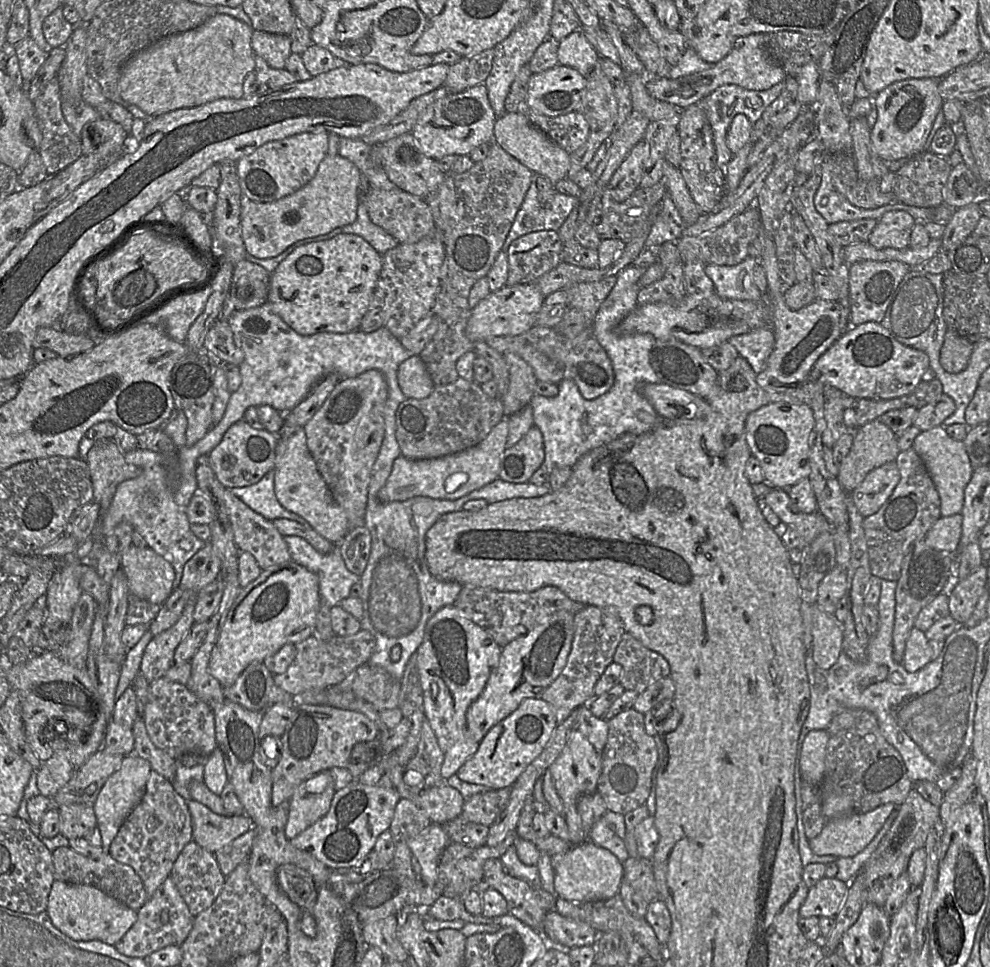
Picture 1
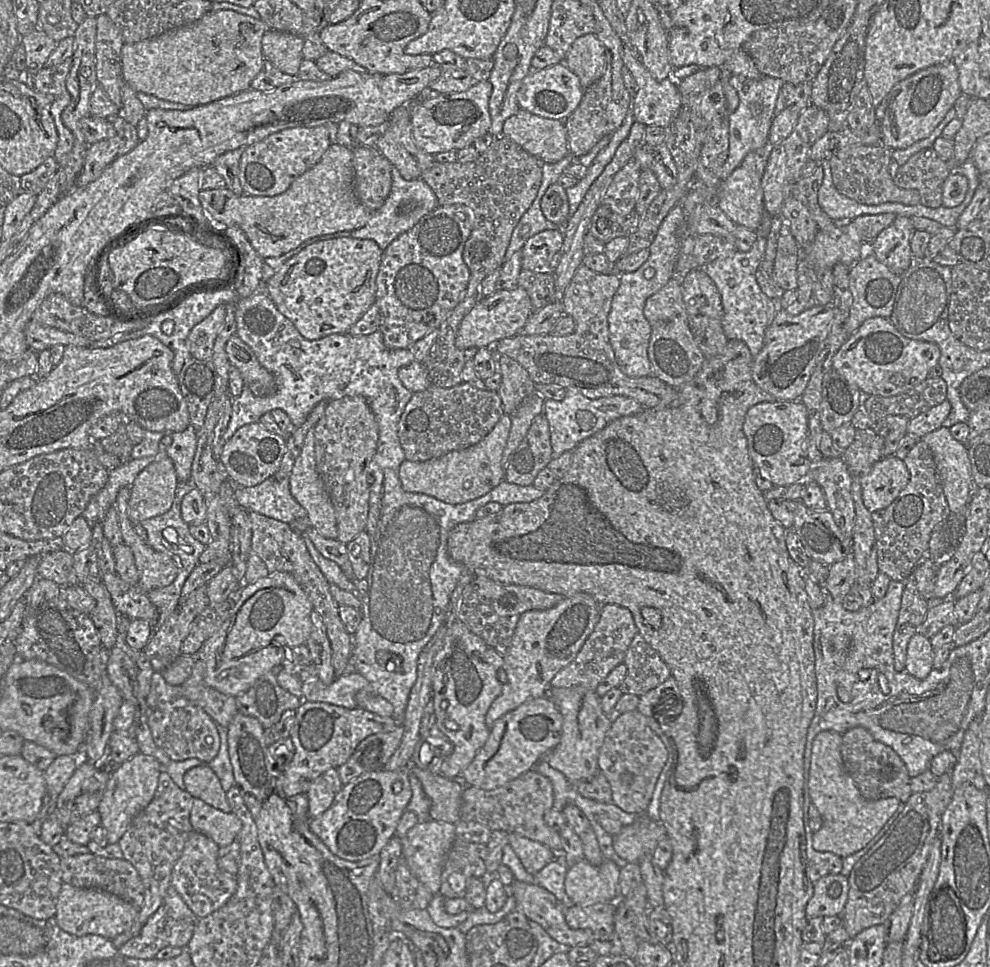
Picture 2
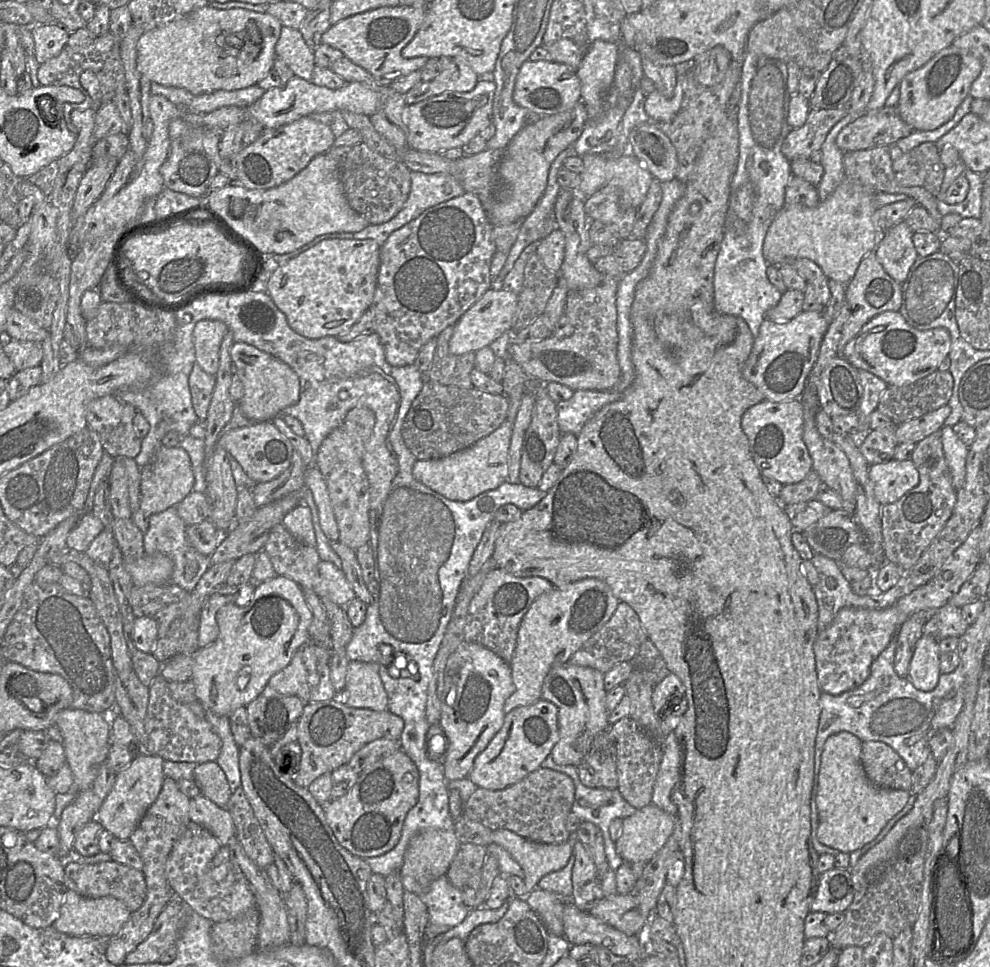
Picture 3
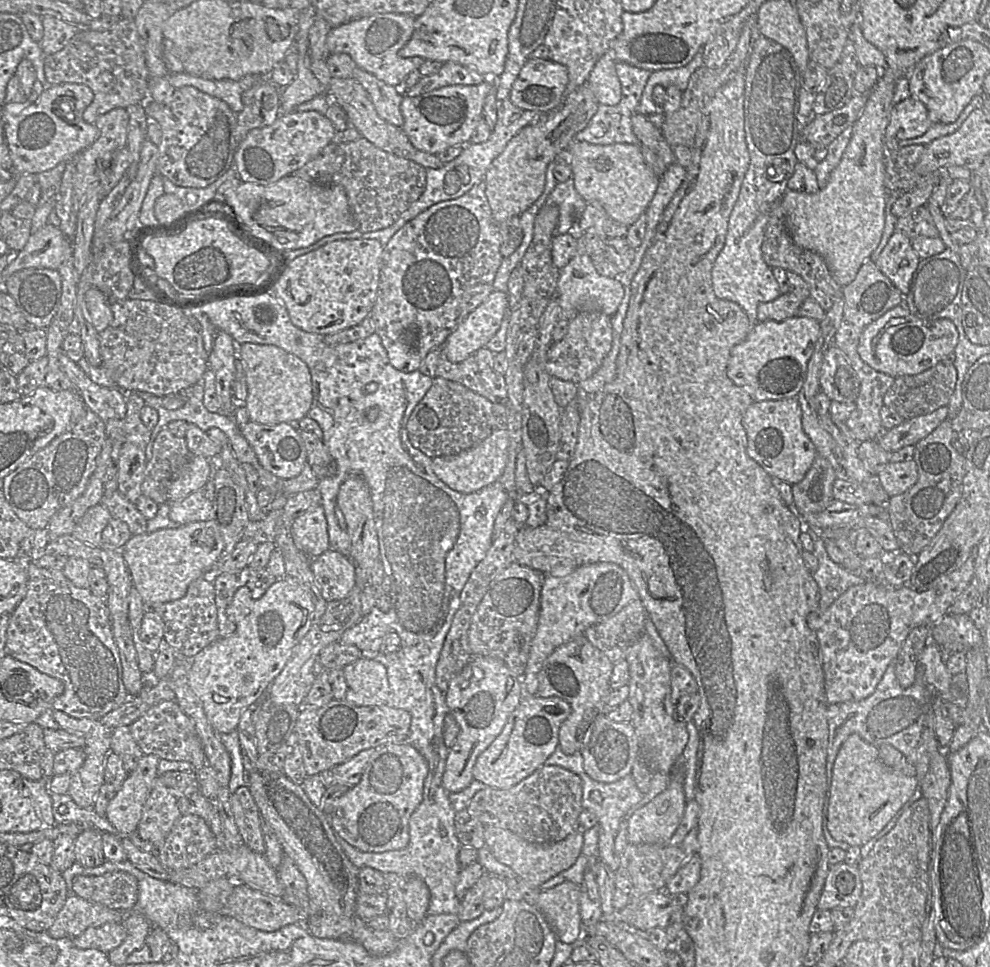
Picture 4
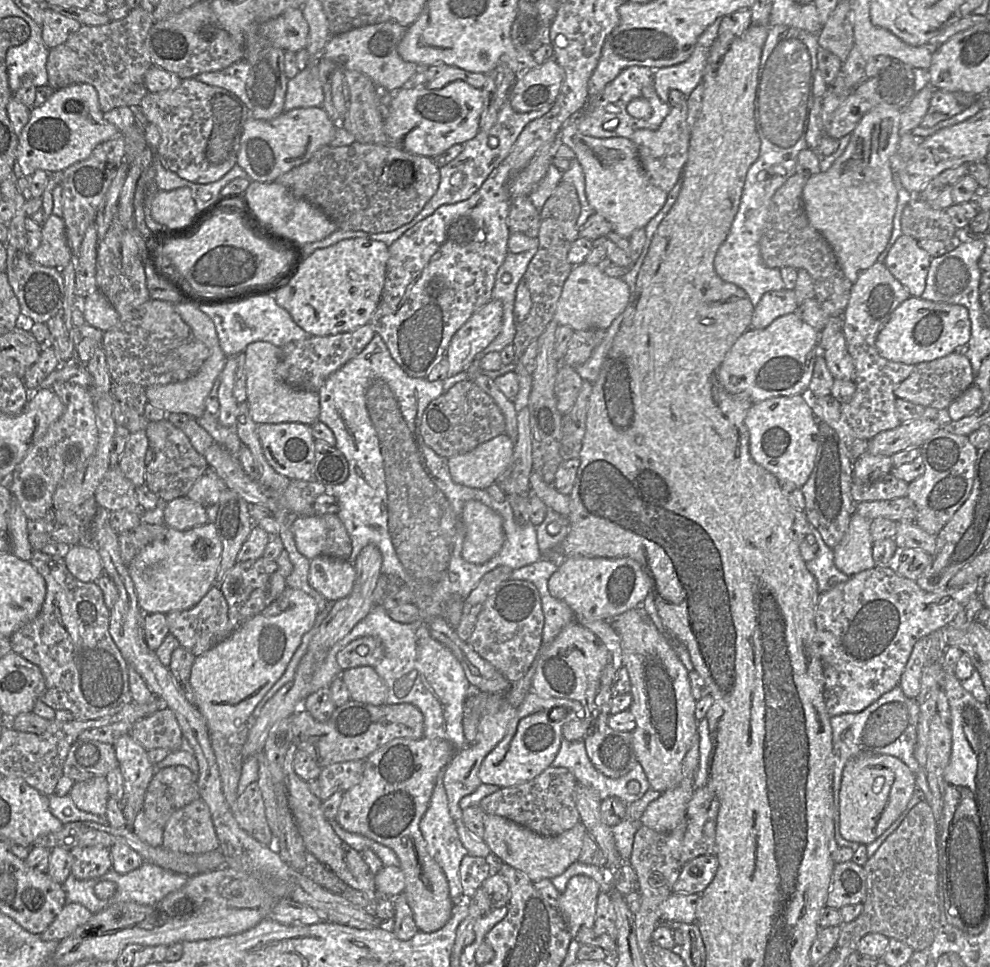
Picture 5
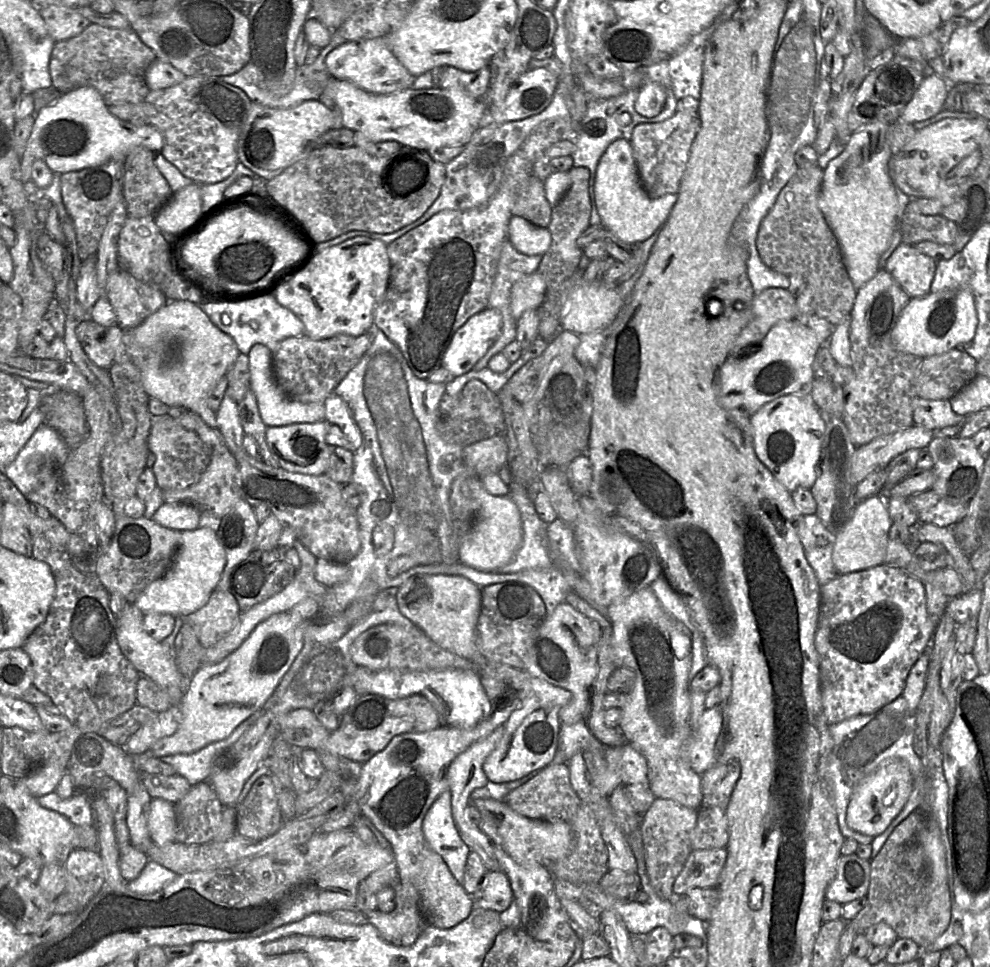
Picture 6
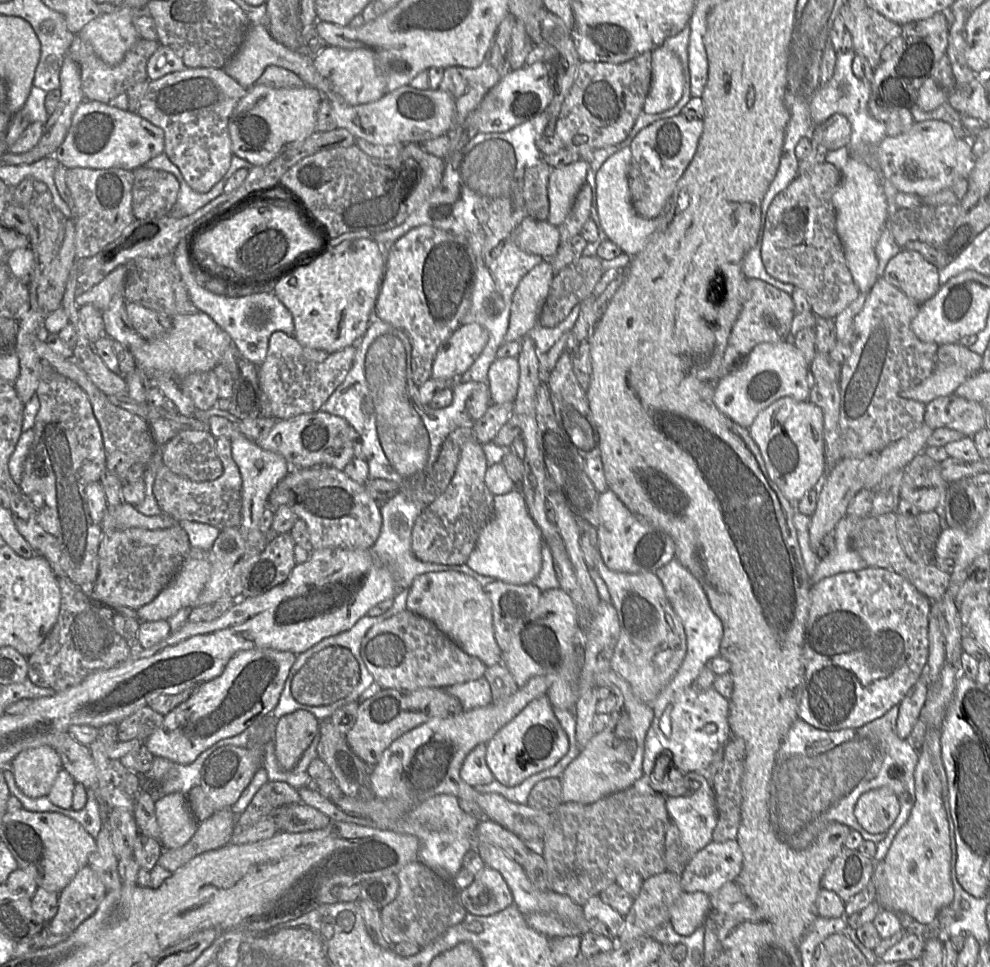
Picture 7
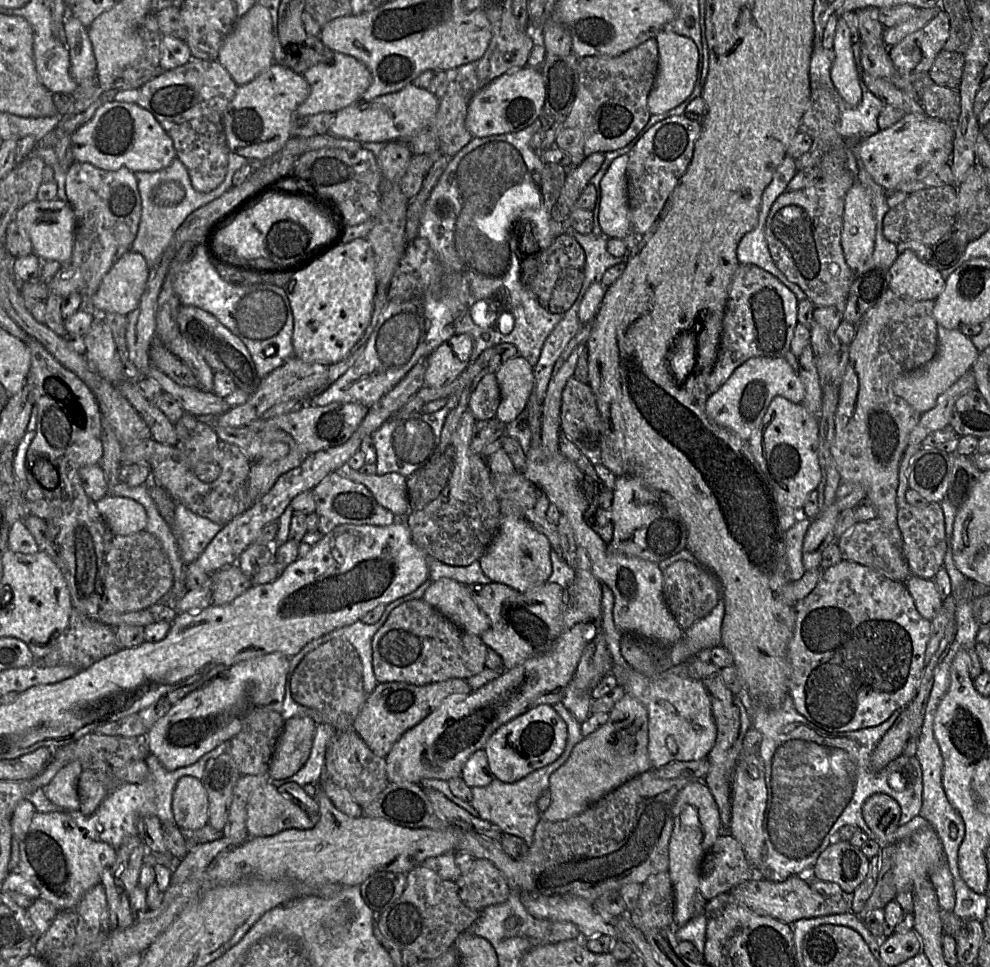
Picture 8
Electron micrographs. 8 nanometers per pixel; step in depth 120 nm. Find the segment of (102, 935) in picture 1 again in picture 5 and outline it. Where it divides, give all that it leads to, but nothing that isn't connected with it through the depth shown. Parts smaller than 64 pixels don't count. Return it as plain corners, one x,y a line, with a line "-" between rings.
67,903
48,929
40,934
40,937
45,941
56,940
60,942
78,927
85,924
92,915
93,914
81,904

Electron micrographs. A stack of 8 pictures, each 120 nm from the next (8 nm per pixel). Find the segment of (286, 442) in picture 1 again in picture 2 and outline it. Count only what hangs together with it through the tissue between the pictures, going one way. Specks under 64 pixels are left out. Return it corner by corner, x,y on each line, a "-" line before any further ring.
314,428
308,431
301,452
295,461
288,479
292,496
307,511
308,516
304,519
293,520
290,526
299,533
304,532
309,526
312,526
316,528
322,536
337,539
338,527
334,505
326,490
325,483
317,470

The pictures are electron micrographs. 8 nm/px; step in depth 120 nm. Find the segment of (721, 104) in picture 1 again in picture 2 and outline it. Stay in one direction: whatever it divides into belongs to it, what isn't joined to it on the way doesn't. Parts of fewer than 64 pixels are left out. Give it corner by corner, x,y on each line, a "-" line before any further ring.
732,75
728,84
738,93
739,105
736,110
728,116
729,120
729,151
728,157
720,170
720,178
724,181
742,163
749,152
763,149
765,144
764,136
761,132
769,128
769,123
774,115
775,104
782,79
762,76
752,80
743,76

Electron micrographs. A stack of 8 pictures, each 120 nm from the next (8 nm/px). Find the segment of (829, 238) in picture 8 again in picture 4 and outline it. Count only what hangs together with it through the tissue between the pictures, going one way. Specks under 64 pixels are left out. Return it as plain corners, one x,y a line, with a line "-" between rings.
780,199
772,205
762,243
762,256
769,267
783,268
800,275
809,286
810,296
824,311
828,311
839,298
842,298
842,288
844,286
840,286
834,280
824,258
818,253
804,249
794,243
786,227

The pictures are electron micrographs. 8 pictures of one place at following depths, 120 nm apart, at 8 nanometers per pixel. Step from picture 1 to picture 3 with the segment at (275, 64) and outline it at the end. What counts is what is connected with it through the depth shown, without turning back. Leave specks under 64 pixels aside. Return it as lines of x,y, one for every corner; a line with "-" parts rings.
284,27
275,45
276,58
284,61
294,75
311,81
314,67
313,49
305,42
299,29

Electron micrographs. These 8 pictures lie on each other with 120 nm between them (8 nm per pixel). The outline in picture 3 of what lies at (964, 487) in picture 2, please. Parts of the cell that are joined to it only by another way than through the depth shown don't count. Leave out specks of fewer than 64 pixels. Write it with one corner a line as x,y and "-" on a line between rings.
943,426
940,430
952,485
956,491
959,491
965,483
966,459
969,447
955,434
951,426

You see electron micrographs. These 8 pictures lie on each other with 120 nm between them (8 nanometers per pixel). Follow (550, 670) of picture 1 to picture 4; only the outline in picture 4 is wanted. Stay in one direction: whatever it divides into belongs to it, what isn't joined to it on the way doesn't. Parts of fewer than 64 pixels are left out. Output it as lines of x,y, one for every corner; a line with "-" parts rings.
614,563
588,564
564,575
547,575
540,593
537,630
521,677
523,698
536,696
538,674
543,662
557,647
582,635
589,627
611,618
637,599
638,592
630,577
623,568

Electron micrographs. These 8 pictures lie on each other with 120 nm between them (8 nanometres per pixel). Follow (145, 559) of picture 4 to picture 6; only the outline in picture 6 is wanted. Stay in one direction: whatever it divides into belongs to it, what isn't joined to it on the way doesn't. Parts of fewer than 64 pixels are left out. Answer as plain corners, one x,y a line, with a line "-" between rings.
210,528
182,531
181,541
173,562
167,572
151,582
137,597
135,605
146,615
149,613
170,614
174,617
185,616
205,606
219,582
226,556

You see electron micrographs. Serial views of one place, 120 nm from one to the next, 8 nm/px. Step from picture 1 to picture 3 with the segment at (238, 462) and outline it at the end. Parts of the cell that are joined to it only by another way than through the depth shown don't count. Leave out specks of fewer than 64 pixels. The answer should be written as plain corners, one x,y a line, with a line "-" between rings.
272,421
256,422
242,428
228,429
219,436
217,445
233,456
256,483
268,482
282,474
291,463
294,450
291,442

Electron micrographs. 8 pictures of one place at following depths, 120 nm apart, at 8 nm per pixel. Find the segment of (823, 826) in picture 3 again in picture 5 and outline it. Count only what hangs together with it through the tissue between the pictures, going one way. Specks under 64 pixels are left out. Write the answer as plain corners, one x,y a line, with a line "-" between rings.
864,755
849,760
839,792
841,836
865,846
874,842
905,810
917,788
915,777
904,762
890,755

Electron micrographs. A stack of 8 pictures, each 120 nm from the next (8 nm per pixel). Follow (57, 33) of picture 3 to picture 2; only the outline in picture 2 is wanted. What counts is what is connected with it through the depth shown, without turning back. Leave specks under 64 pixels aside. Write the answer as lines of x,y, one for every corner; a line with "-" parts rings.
36,29
23,36
21,44
25,48
26,71
30,75
36,75
40,71
58,45
44,31

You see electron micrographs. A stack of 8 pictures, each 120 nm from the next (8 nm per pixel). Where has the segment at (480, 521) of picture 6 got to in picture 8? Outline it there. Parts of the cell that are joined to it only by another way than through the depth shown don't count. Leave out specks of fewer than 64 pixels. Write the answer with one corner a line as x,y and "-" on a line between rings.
509,500
500,501
501,525
484,554
479,558
481,569
492,582
512,587
519,592
544,584
552,572
549,539
521,517

